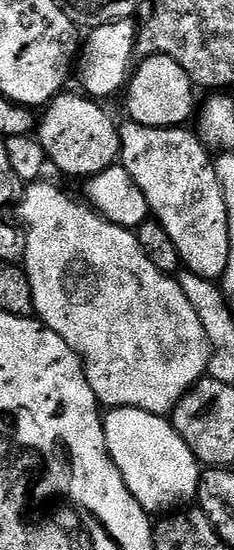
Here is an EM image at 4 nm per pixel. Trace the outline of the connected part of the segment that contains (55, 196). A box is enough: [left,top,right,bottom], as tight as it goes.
[18,183,210,417]

